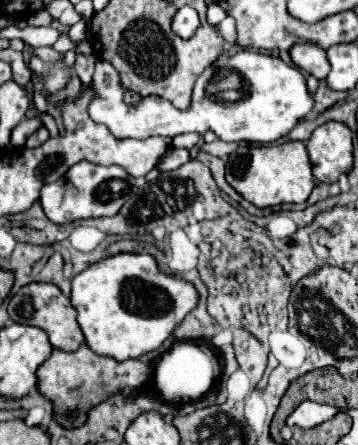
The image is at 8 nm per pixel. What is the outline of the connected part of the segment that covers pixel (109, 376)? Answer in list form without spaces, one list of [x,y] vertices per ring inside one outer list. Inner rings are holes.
[[[82,344],[76,352],[54,350],[50,358],[38,368],[38,390],[42,396],[52,400],[56,416],[86,416],[86,412],[106,400],[108,396],[124,390],[124,388],[140,388],[144,382],[152,378],[152,366],[140,360],[124,360],[118,362],[114,358],[98,356]]]

